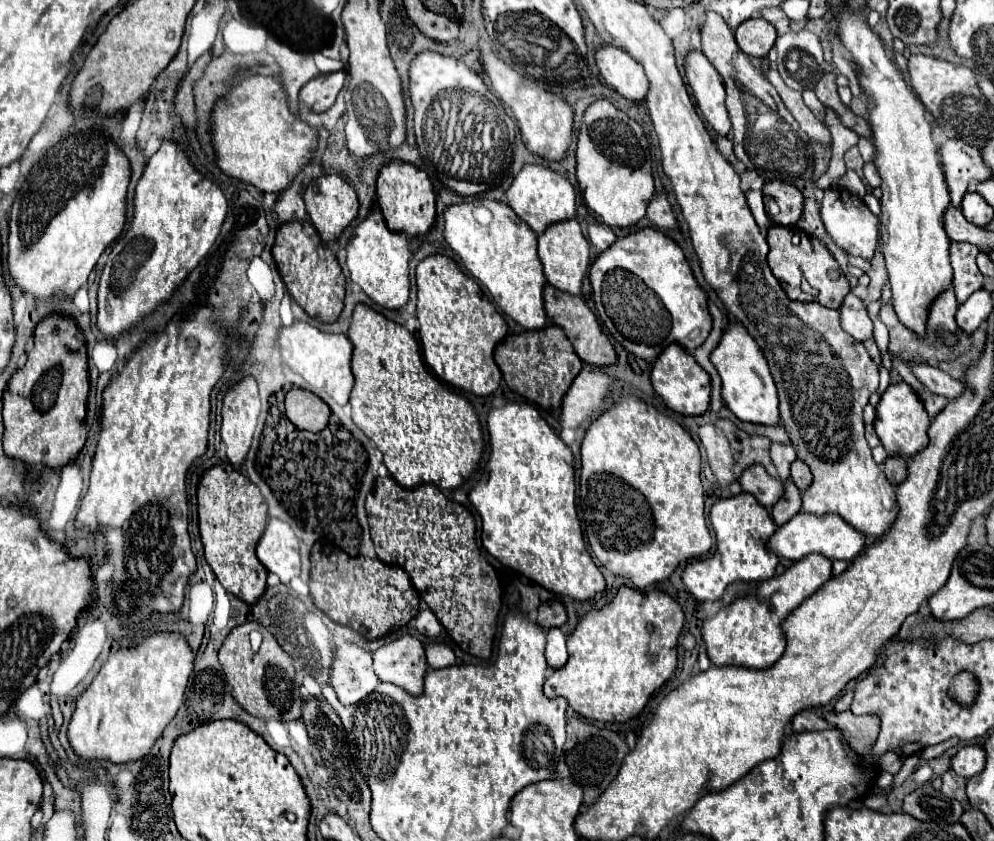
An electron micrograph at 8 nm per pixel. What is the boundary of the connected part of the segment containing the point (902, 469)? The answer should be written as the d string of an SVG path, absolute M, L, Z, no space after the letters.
M893 455L893 457L887 457L887 459L885 459L883 471L885 471L889 483L899 485L899 483L903 483L903 479L907 477L907 463L905 463L903 457Z

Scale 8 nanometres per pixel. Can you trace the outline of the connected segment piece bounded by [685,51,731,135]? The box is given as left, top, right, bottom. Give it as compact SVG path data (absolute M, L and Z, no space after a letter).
M693 51L685 59L685 75L707 123L715 129L715 133L727 135L731 131L731 123L725 109L725 87L715 67L701 51Z

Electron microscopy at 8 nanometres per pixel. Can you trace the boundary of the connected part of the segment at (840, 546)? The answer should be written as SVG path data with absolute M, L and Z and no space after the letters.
M797 513L789 523L781 525L775 535L769 539L769 549L777 553L783 559L797 561L809 553L821 553L829 559L843 559L843 561L853 561L867 545L867 537L853 529L845 519L839 519L839 515L811 515L811 513Z

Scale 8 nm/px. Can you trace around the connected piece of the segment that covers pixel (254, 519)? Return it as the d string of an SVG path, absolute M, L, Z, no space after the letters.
M229 463L209 469L199 483L199 529L205 547L205 559L219 583L237 599L255 605L267 587L269 571L259 563L255 547L265 531L267 503L259 491L241 471Z

